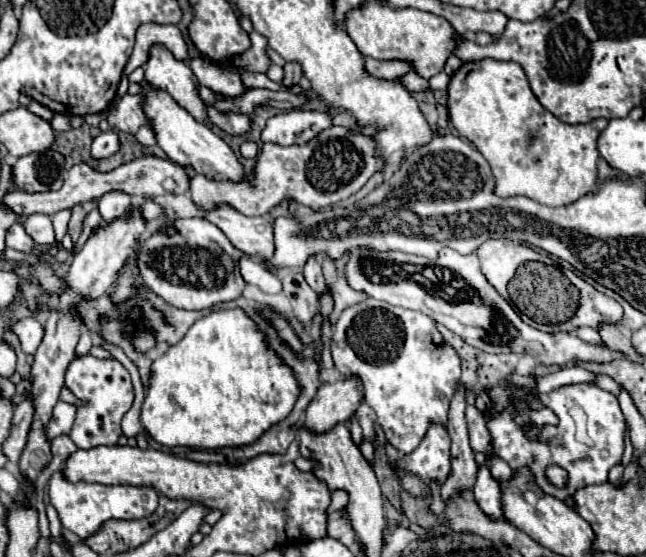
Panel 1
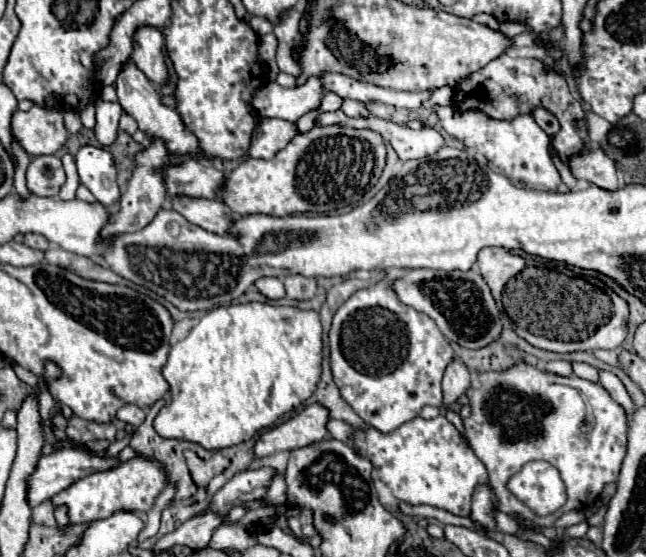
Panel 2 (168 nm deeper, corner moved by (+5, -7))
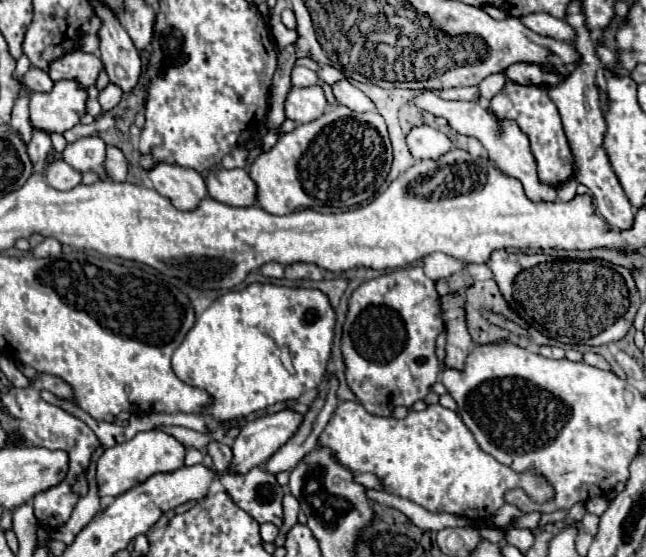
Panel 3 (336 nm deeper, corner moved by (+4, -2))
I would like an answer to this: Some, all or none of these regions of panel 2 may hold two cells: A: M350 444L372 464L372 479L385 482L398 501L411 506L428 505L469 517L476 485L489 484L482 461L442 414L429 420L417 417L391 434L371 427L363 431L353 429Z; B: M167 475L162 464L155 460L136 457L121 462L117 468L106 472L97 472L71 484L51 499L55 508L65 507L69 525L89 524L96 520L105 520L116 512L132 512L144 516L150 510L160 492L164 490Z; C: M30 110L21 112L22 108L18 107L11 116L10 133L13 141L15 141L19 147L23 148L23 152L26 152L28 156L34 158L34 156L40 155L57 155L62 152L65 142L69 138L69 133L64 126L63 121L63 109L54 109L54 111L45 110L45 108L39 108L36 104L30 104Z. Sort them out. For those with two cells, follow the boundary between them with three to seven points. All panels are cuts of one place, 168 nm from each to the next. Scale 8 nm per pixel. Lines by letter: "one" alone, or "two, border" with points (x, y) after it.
A: one
B: one
C: one

